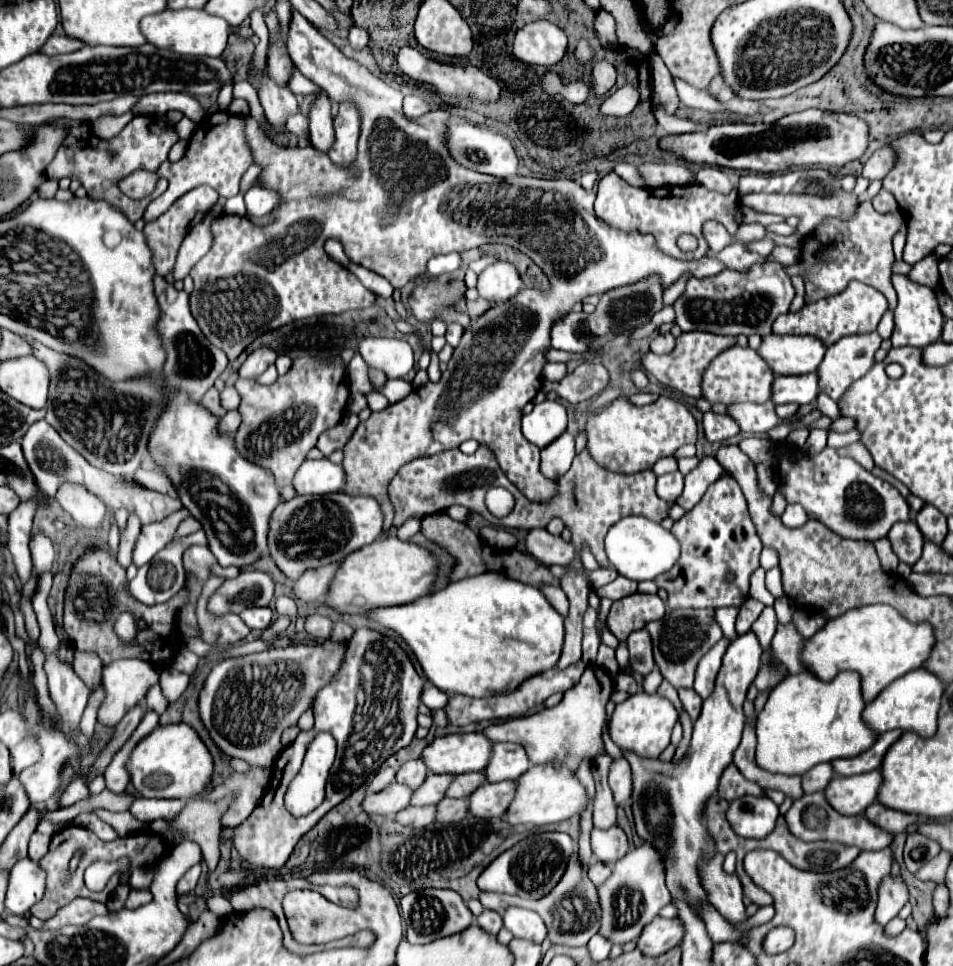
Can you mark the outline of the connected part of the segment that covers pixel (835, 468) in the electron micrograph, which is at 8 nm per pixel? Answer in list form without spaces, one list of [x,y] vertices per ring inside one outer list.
[[[824,447],[816,455],[782,449],[778,457],[778,485],[788,505],[802,505],[810,519],[824,523],[844,539],[876,541],[886,537],[896,521],[912,519],[906,499],[890,483],[874,477],[852,457],[840,455],[838,447]]]

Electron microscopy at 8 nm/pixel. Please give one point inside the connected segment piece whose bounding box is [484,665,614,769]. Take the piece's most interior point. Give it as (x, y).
(572, 730)

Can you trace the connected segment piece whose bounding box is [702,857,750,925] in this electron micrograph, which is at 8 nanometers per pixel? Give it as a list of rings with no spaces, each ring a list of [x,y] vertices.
[[[714,857],[714,861],[702,865],[702,883],[706,885],[712,905],[732,925],[742,925],[750,919],[742,901],[742,883],[736,873],[730,875],[722,869],[722,861],[724,857]]]

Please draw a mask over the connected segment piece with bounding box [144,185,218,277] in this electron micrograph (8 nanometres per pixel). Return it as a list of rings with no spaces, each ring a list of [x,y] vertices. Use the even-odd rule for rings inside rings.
[[[202,185],[202,187],[192,189],[190,193],[182,195],[162,217],[150,221],[144,227],[144,235],[148,239],[148,245],[154,251],[154,267],[156,267],[156,273],[160,277],[166,277],[174,271],[176,257],[182,241],[204,219],[204,215],[212,209],[212,205],[216,201],[218,201],[218,193],[214,193],[214,189],[210,189],[208,185]]]

